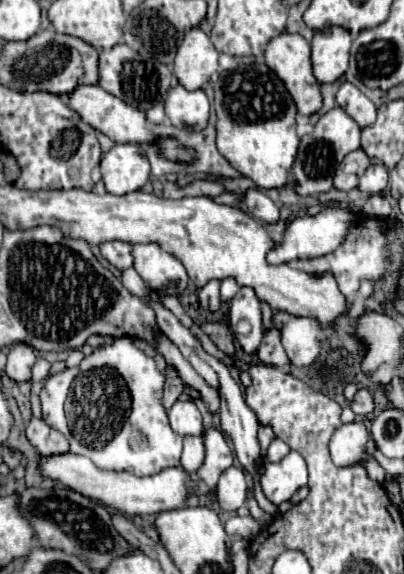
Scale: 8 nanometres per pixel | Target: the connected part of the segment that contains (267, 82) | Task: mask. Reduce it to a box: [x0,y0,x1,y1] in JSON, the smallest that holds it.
[214,62,300,190]

